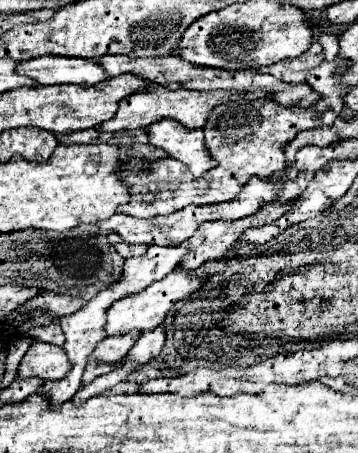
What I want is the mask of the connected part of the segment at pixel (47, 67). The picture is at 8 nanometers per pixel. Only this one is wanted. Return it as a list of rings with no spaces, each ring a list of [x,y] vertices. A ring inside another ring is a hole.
[[[38,56],[28,62],[20,62],[18,70],[36,80],[40,86],[48,84],[78,84],[94,86],[106,80],[104,70],[96,60],[66,58],[66,56]]]

